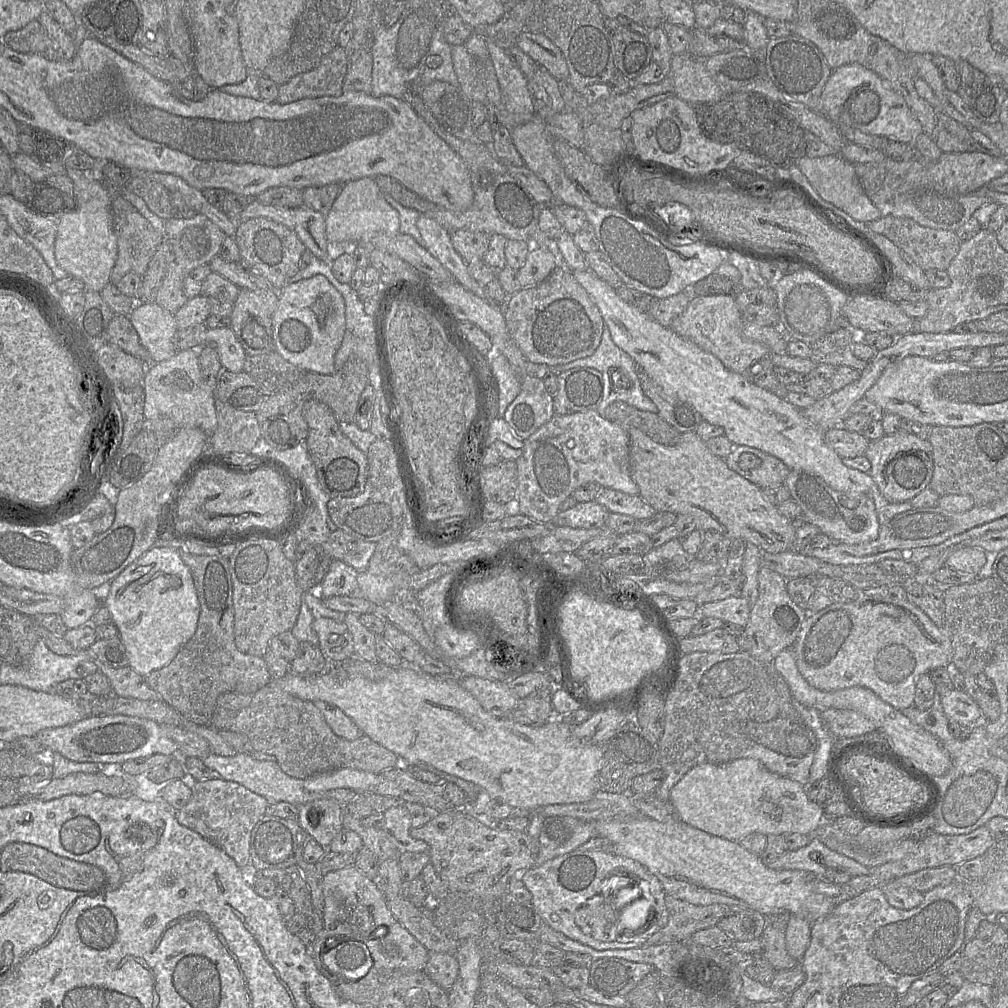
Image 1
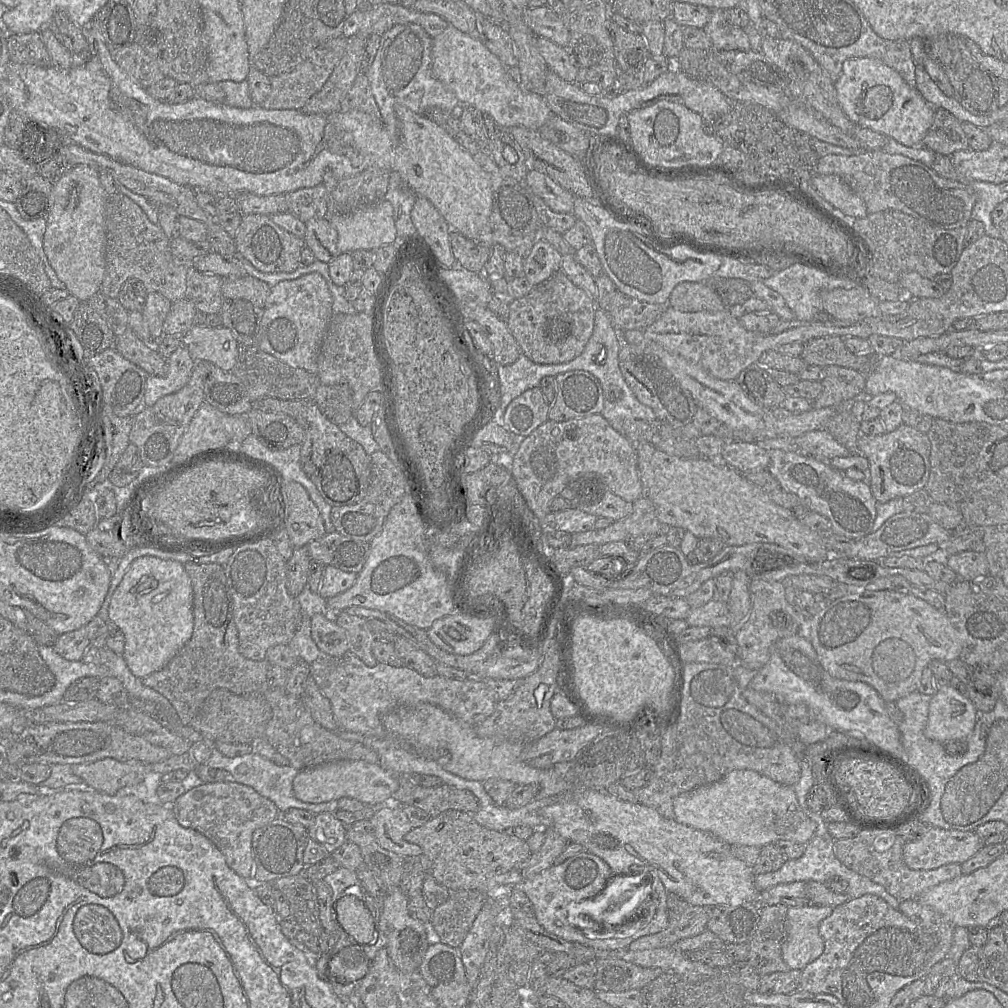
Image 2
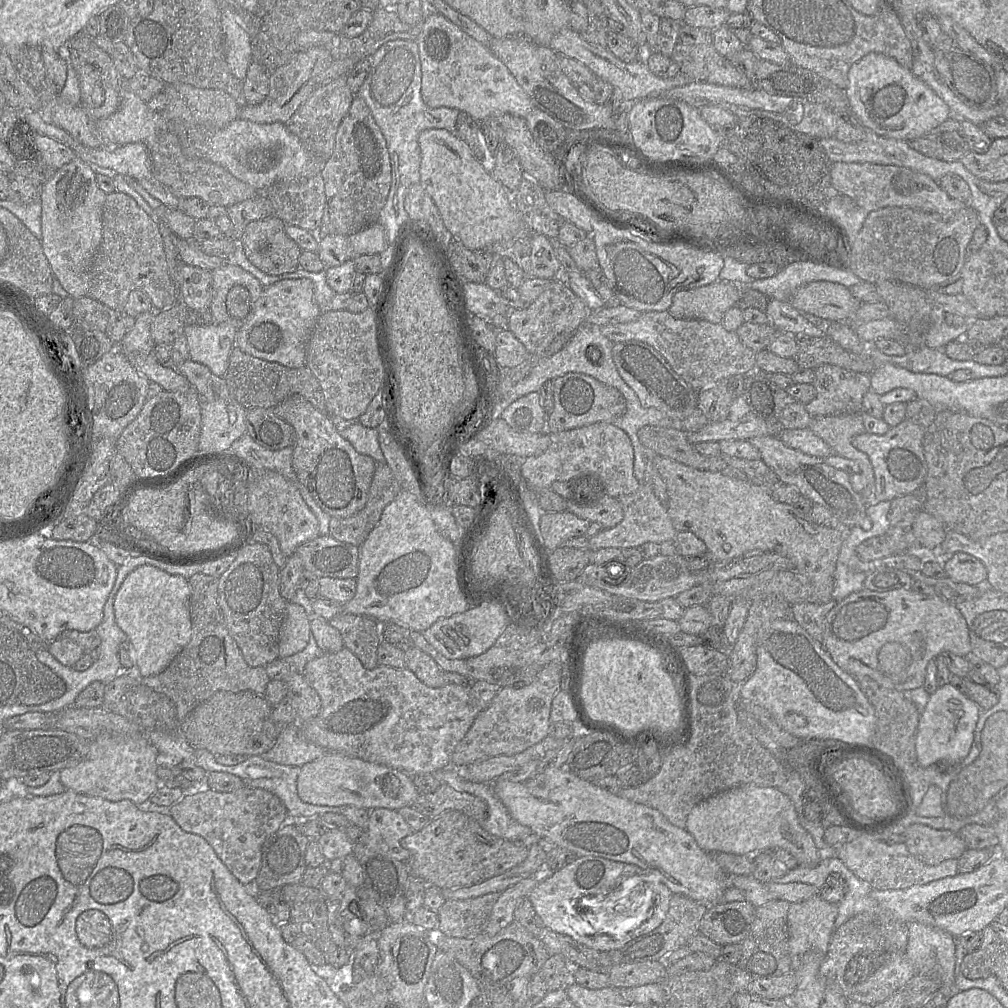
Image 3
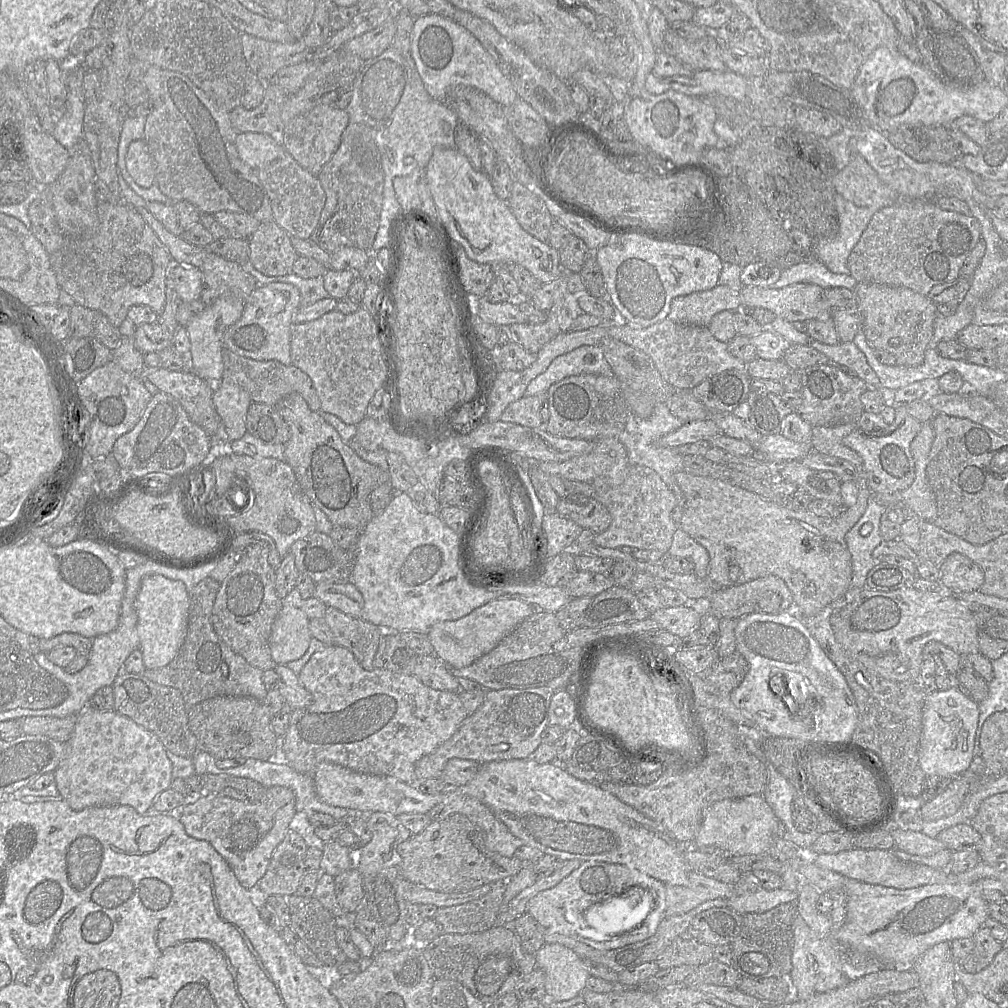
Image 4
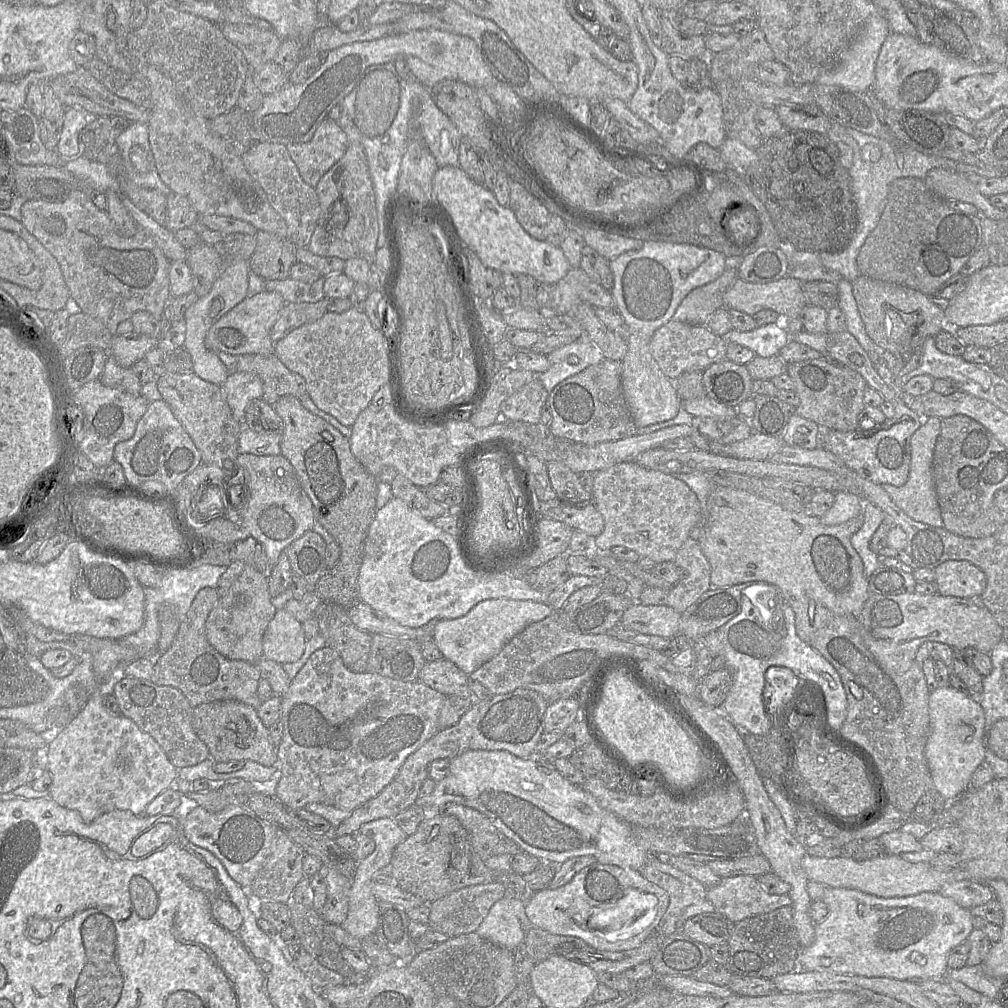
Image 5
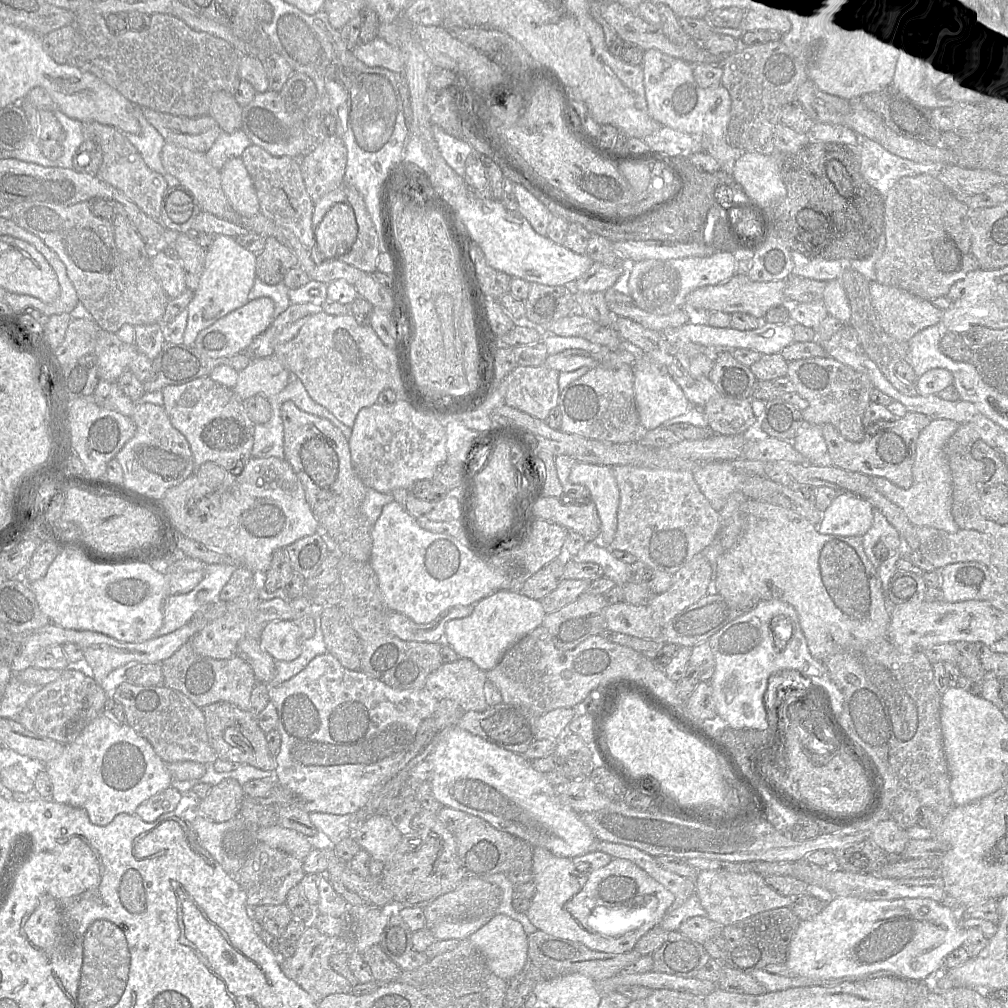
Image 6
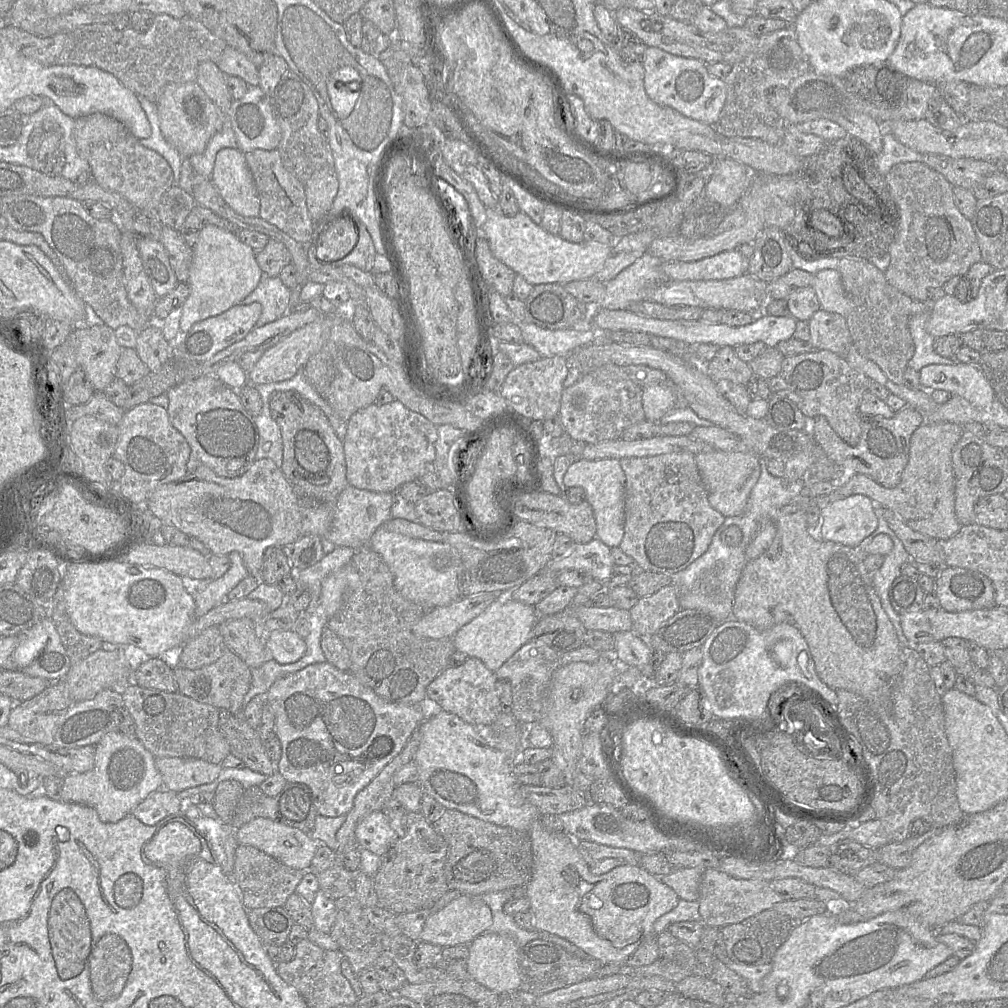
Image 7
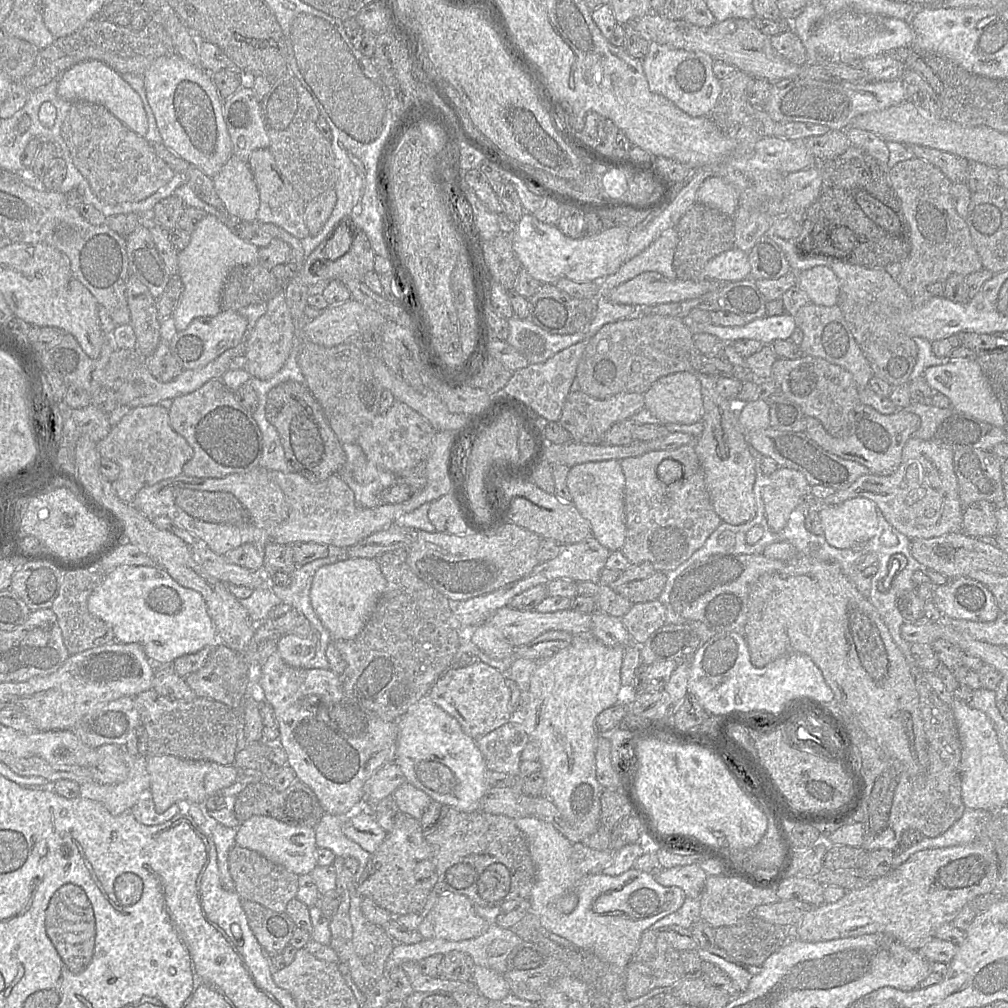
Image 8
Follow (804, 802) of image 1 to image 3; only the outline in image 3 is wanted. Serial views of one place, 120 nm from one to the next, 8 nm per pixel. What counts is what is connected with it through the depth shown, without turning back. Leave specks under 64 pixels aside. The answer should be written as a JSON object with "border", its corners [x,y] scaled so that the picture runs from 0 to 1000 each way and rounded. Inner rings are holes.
{"border":[[[741,778],[711,787],[687,802],[681,823],[702,846],[748,848],[759,842],[776,841],[790,851],[792,858],[801,860],[810,859],[815,850],[806,829],[794,817],[783,791],[768,781]]]}

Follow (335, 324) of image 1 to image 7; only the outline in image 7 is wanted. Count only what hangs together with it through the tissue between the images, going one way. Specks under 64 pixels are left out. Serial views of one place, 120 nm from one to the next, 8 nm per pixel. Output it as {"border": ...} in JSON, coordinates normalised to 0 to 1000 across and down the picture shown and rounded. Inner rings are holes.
{"border":[[[256,300],[247,303],[236,302],[218,313],[193,320],[186,330],[179,327],[174,340],[169,340],[171,342],[171,351],[194,359],[203,359],[216,349],[243,335],[253,325],[259,310],[260,304]]]}

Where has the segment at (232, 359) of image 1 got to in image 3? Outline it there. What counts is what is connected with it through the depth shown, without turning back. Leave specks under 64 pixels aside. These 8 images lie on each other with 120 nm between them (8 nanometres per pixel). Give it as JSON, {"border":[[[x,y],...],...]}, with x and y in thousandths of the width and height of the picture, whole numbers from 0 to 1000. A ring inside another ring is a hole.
{"border":[[[226,320],[206,323],[185,322],[188,356],[205,363],[209,369],[221,374],[227,363],[227,352],[232,344],[235,326]]]}

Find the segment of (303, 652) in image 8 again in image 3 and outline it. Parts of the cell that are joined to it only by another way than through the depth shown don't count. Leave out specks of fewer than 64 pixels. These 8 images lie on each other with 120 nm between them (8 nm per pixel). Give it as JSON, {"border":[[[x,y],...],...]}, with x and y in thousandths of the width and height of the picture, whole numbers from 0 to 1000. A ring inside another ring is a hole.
{"border":[[[286,597],[276,632],[277,653],[283,654],[300,646],[306,639],[309,612],[296,599]]]}

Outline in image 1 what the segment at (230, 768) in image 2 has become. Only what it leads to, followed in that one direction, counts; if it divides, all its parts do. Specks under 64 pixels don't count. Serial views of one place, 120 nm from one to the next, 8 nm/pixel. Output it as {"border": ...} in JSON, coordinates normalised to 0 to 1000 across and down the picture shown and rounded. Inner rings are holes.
{"border":[[[209,747],[202,752],[202,758],[216,766],[220,773],[235,776],[248,785],[263,791],[268,798],[286,796],[298,800],[321,792],[321,787],[307,786],[302,782],[302,774],[284,768],[275,755],[256,754],[247,747],[235,747],[232,750],[220,750]]]}

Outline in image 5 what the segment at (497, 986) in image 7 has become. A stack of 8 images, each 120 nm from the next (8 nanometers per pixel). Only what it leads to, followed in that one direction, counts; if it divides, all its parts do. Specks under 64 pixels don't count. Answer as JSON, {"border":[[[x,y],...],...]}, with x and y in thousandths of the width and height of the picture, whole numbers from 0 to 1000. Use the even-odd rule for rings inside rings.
{"border":[[[506,889],[494,893],[471,925],[478,931],[510,943],[521,933],[522,924],[507,894]]]}

